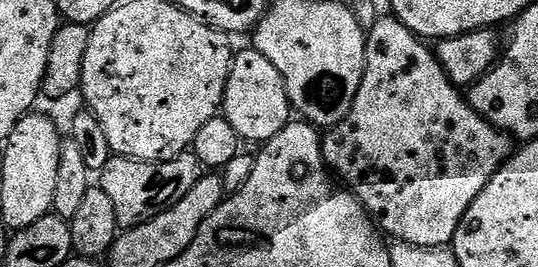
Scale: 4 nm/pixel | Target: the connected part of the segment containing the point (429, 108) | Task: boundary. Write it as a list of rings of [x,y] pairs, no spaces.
[[[394,16],[380,17],[379,21],[366,33],[366,65],[363,82],[360,83],[359,94],[355,96],[355,102],[352,103],[351,112],[347,118],[341,124],[337,125],[336,128],[324,133],[321,142],[321,152],[325,155],[325,163],[330,173],[335,174],[336,179],[356,196],[357,201],[373,217],[378,229],[386,237],[394,236],[392,238],[394,241],[402,244],[410,244],[416,248],[443,248],[452,245],[453,235],[463,218],[463,214],[467,214],[471,202],[475,202],[475,198],[479,198],[479,194],[483,194],[483,186],[487,186],[487,182],[491,182],[491,178],[501,169],[502,164],[509,159],[511,155],[511,147],[509,148],[510,141],[474,111],[468,99],[466,99],[462,92],[460,94],[454,86],[454,84],[472,86],[492,70],[494,64],[499,59],[499,40],[497,44],[495,33],[496,31],[493,28],[480,28],[462,36],[452,36],[450,40],[440,41],[436,45],[437,59],[427,48],[429,46],[422,39],[414,35],[413,32],[407,30]]]

